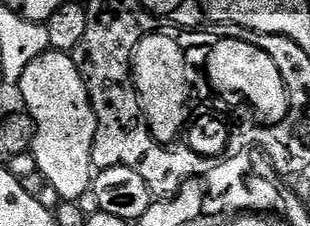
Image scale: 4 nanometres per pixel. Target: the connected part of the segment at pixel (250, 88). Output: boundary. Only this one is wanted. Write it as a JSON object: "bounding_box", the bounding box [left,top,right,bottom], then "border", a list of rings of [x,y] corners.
{"bounding_box":[212,36,289,126],"border":[[[234,36],[228,44],[222,44],[214,58],[212,58],[212,74],[218,86],[240,90],[252,100],[258,108],[257,119],[270,120],[270,126],[284,120],[289,110],[289,89],[284,72],[277,66],[277,62],[267,56],[261,45],[241,40],[241,37]]]}

